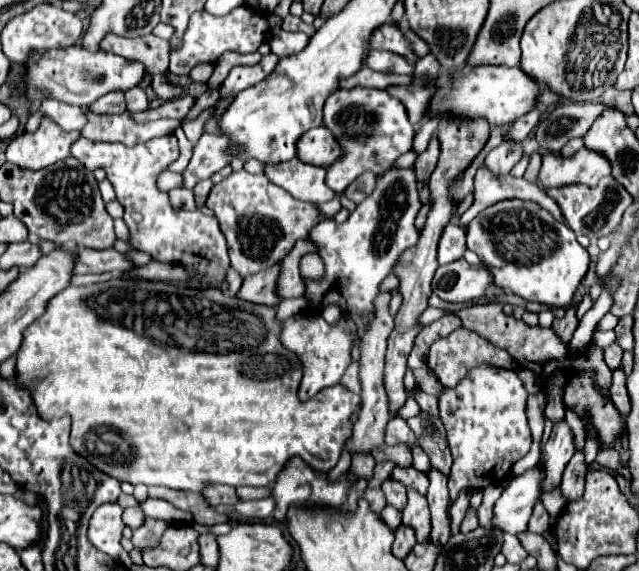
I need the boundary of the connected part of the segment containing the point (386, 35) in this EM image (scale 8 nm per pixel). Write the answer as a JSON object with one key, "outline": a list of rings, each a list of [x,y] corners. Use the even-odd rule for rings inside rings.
{"outline":[[[386,22],[386,24],[378,26],[378,30],[374,30],[372,40],[370,40],[370,48],[402,54],[406,58],[406,62],[412,62],[412,66],[418,60],[418,56],[414,54],[404,30],[398,24],[392,24],[392,22]]]}

